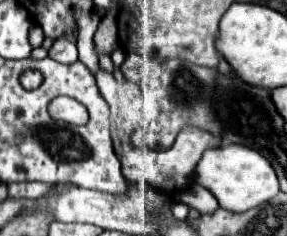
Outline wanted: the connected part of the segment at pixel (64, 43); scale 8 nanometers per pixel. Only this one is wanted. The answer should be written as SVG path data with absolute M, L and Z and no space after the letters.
M71 33L63 35L61 39L57 39L57 43L53 43L53 47L49 49L49 57L63 65L71 65L77 61L77 47L75 39L71 39Z

